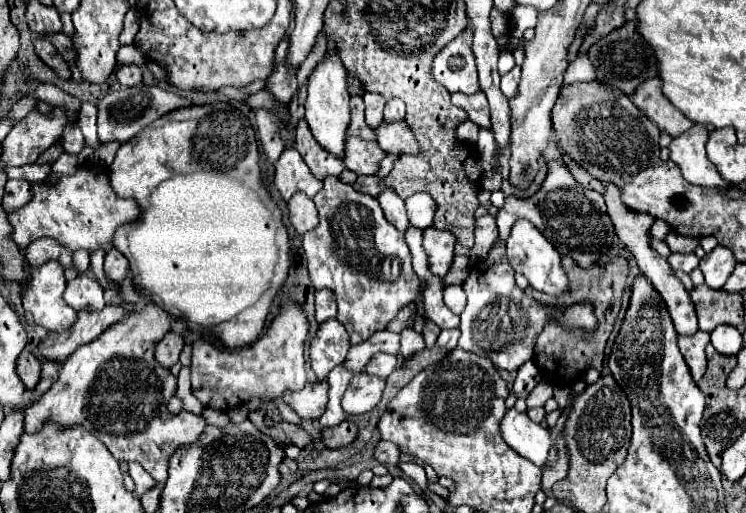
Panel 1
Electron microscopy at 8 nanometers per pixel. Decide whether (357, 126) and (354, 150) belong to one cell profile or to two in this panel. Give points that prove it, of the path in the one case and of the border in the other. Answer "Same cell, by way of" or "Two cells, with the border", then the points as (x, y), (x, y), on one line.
Two cells, with the border (346, 138), (353, 136), (358, 137), (358, 140), (365, 140), (371, 143), (377, 142)

